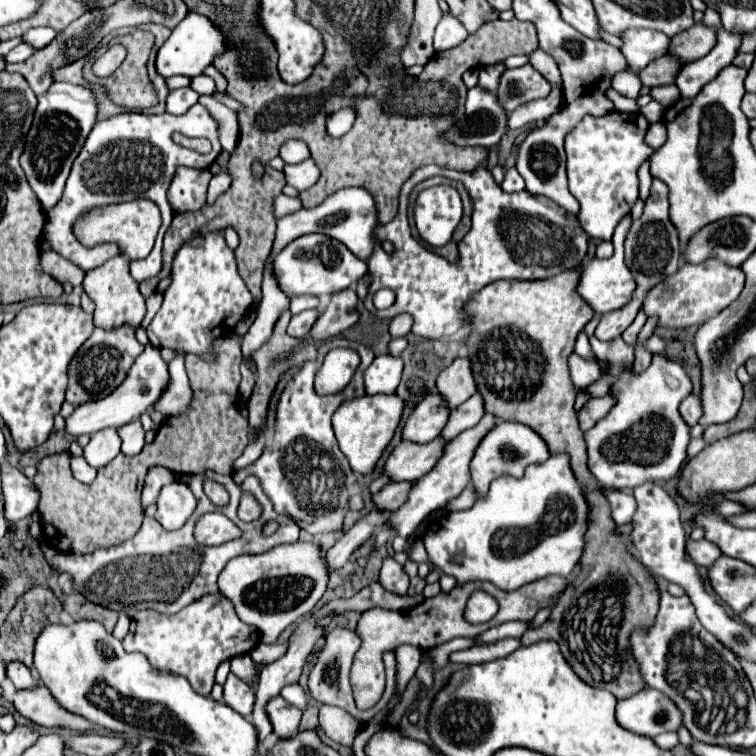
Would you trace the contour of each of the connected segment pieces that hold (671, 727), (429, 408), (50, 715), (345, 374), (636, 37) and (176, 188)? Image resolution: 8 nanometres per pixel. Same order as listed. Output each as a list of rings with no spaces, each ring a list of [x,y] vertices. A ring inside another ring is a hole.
[[[646,687],[630,699],[618,701],[616,723],[636,735],[656,737],[664,731],[676,731],[682,725],[682,719],[680,711],[666,695]]]
[[[428,395],[422,399],[408,421],[402,427],[402,441],[412,441],[412,443],[428,443],[440,435],[444,429],[444,423],[448,421],[450,411],[446,409],[444,399],[440,395]]]
[[[44,685],[36,687],[36,691],[16,691],[12,703],[26,719],[44,727],[70,727],[76,731],[94,729],[94,725],[84,717],[60,707]]]
[[[332,349],[326,355],[324,365],[316,375],[316,391],[336,393],[344,389],[352,379],[358,363],[360,363],[360,357],[356,357],[352,349]]]
[[[626,29],[620,33],[620,39],[620,53],[632,71],[640,71],[640,67],[646,67],[652,59],[664,57],[670,43],[670,37],[654,29]]]
[[[178,167],[168,187],[168,199],[174,213],[198,211],[206,205],[206,189],[212,179],[208,169]]]

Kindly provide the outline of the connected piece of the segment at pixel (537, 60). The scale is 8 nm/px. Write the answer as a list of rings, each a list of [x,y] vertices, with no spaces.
[[[542,49],[532,51],[532,53],[528,55],[528,63],[530,63],[534,69],[538,69],[538,71],[550,81],[552,87],[556,87],[556,85],[560,83],[560,71],[558,71],[556,61],[554,61],[548,53],[544,53]]]

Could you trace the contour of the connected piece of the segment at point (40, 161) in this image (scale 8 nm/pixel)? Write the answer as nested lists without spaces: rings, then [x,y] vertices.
[[[52,83],[50,89],[38,97],[38,107],[34,111],[32,127],[24,141],[24,151],[20,155],[20,165],[26,173],[26,179],[44,205],[52,209],[64,191],[66,177],[70,167],[88,137],[88,131],[96,123],[96,101],[88,87],[72,83]]]

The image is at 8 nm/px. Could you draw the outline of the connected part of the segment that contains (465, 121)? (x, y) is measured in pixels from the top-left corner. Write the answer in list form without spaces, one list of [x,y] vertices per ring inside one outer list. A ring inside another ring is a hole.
[[[480,87],[468,89],[464,107],[466,107],[464,117],[460,117],[454,123],[454,127],[440,133],[440,139],[450,141],[458,147],[486,147],[486,149],[494,147],[500,141],[500,137],[506,133],[506,111],[500,107],[500,103],[496,103],[496,95],[488,91],[480,91]]]

